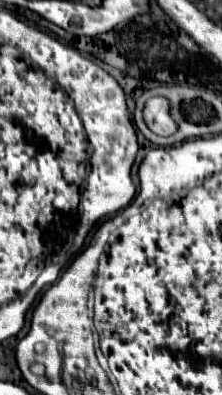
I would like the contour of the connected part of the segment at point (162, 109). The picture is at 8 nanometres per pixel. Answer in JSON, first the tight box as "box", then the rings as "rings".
{"box":[143,98,177,136],"rings":[[[149,98],[143,108],[145,124],[149,124],[149,130],[159,136],[171,136],[177,126],[169,116],[169,102],[165,98]]]}

